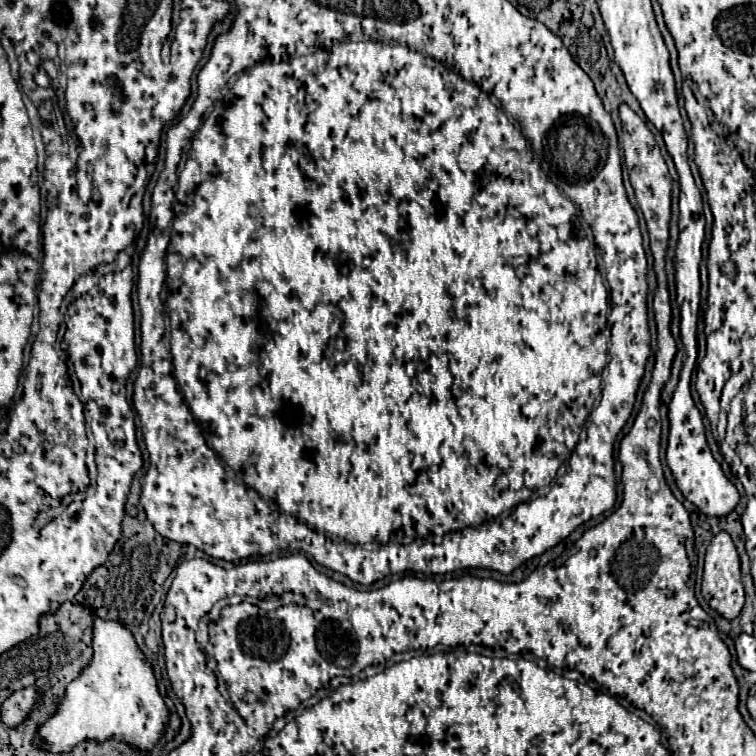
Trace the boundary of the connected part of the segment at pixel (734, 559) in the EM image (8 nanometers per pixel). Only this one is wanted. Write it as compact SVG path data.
M725 531L719 532L707 548L701 592L703 592L703 598L707 600L707 604L711 608L715 608L723 618L733 620L739 616L743 602L745 602L745 592L743 592L743 584L741 584L741 570L739 570L739 555L731 536Z

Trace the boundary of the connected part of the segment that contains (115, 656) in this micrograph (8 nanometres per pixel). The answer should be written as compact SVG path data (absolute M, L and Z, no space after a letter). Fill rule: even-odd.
M95 618L93 652L91 664L67 686L57 714L39 728L35 742L51 748L51 752L71 752L81 740L103 742L107 738L119 738L139 750L151 750L167 722L167 708L159 696L153 668L145 662L131 632L113 620Z

